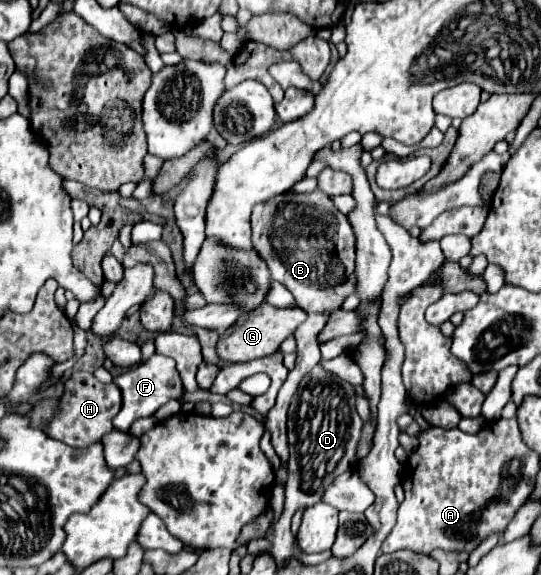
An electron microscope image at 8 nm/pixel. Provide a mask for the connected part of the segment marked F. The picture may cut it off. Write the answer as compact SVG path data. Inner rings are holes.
M154 353L142 365L132 367L132 369L120 373L118 377L114 377L114 383L122 391L122 409L114 417L114 429L118 429L118 431L128 431L130 425L140 417L152 417L158 411L158 407L162 407L170 399L178 399L184 391L182 383L180 383L180 375L174 365L174 359L158 355L158 353Z

